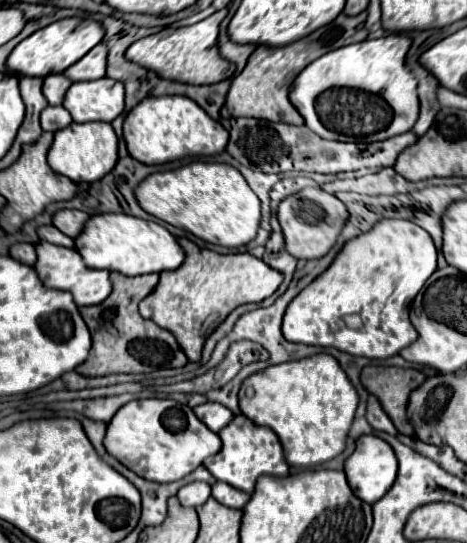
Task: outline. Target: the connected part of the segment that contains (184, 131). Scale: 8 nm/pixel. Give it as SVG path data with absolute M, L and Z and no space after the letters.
M179 95L147 97L123 121L123 139L133 159L141 163L167 163L187 155L217 155L225 149L229 133L195 101Z

